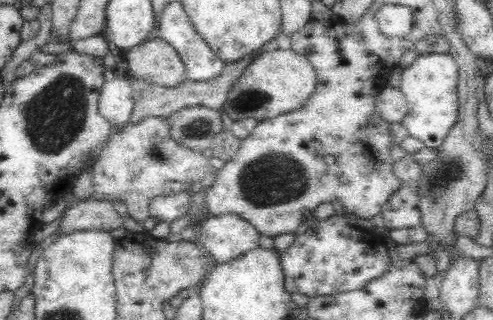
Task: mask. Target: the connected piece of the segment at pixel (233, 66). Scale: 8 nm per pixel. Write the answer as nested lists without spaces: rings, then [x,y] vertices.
[[[252,54],[249,57],[240,59],[239,61],[228,63],[222,69],[220,76],[213,78],[209,81],[192,81],[186,79],[182,84],[175,86],[174,88],[160,86],[154,83],[149,84],[140,78],[129,74],[130,86],[132,87],[134,106],[128,122],[124,122],[124,125],[117,125],[111,129],[111,134],[105,139],[105,146],[110,142],[112,136],[116,136],[118,131],[124,131],[128,126],[134,126],[148,117],[162,117],[168,118],[173,112],[178,112],[181,108],[190,106],[205,106],[209,109],[221,109],[224,100],[226,100],[226,94],[230,90],[230,86],[240,78],[244,68],[248,66],[248,62],[255,56]]]

